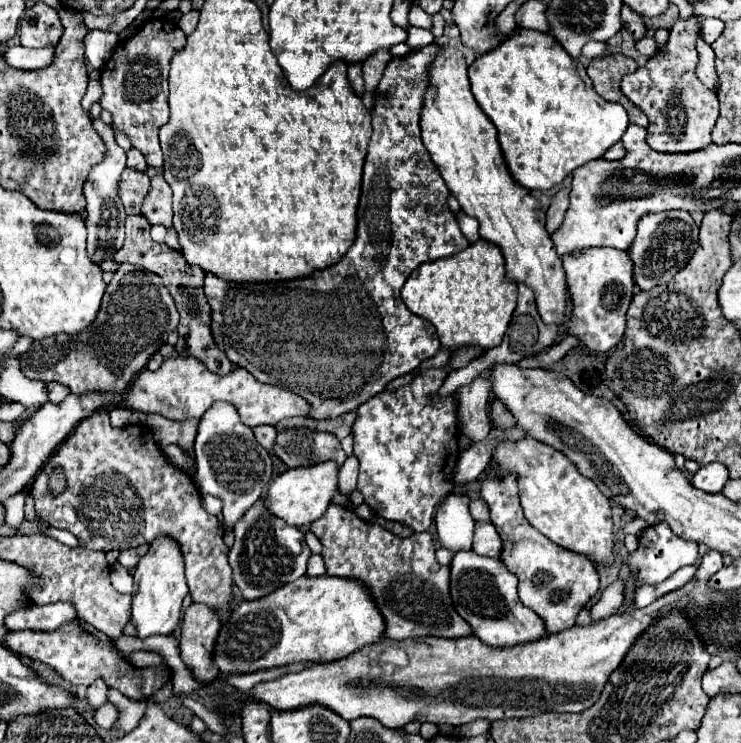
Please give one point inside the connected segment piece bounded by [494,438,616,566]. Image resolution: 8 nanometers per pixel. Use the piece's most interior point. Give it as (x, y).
(558, 501)

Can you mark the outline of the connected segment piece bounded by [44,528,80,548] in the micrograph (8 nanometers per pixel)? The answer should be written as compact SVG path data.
M48 528L44 534L48 534L48 536L56 538L58 542L62 542L62 544L66 544L66 546L70 546L70 548L76 548L76 546L80 546L80 544L78 544L78 540L76 540L76 536L74 536L74 534L70 534L70 532L56 530L56 528Z

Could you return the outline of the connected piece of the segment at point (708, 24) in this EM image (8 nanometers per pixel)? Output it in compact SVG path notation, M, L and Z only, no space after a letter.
M704 18L702 20L702 40L706 44L712 44L724 30L724 22L718 18Z

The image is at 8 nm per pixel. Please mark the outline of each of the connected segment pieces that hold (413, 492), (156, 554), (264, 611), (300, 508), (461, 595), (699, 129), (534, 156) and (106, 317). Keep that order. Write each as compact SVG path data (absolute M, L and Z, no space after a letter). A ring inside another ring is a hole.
M482 348L454 350L448 366L420 370L410 384L400 386L398 390L384 390L356 410L358 418L354 420L352 436L354 456L360 462L358 490L378 516L406 524L414 528L414 532L424 532L432 526L434 506L456 490L454 468L460 456L458 402L456 394L438 396L438 390L452 370L464 368L472 358L482 354Z
M158 536L146 556L140 558L134 570L134 592L132 592L132 622L136 624L138 638L148 638L154 634L172 634L180 622L182 600L188 594L184 576L184 558L178 540L170 536Z
M302 576L290 584L284 584L276 592L262 596L260 600L242 600L232 608L228 622L220 626L218 638L214 642L214 664L220 674L246 674L278 666L288 666L294 662L332 662L344 658L384 636L384 618L372 604L368 590L356 580L342 580L332 576Z
M332 462L306 466L306 468L292 468L282 472L280 476L272 478L270 488L264 496L264 506L272 516L280 516L290 526L304 526L318 520L328 504L332 502L332 496L338 492L338 466Z
M472 550L456 552L454 558L452 558L452 564L450 564L450 596L452 596L452 604L454 604L456 612L470 624L472 634L476 638L480 638L484 644L490 644L490 646L516 646L516 644L538 640L538 638L548 634L544 630L544 622L540 620L540 616L536 616L536 612L526 608L524 604L520 604L516 586L518 586L516 576L510 574L498 558L476 556L476 552L472 552Z
M694 18L678 20L670 30L666 54L658 52L646 62L646 66L622 78L622 94L630 102L634 102L650 120L646 128L646 144L656 152L696 152L712 142L710 130L714 128L718 118L718 98L716 92L708 90L694 74L694 68L698 64L698 36L700 28L696 26Z
M518 28L498 48L478 56L468 68L468 78L476 102L498 130L498 142L508 172L528 190L548 190L560 184L578 166L602 158L604 152L622 138L628 126L626 110L620 104L602 100L594 92L582 62L574 60L552 34Z
M118 270L106 286L96 320L80 336L52 336L34 340L28 352L20 354L20 370L32 380L58 382L74 394L88 390L120 392L146 366L148 358L166 344L168 332L178 326L178 312L160 276L144 270L124 274Z

